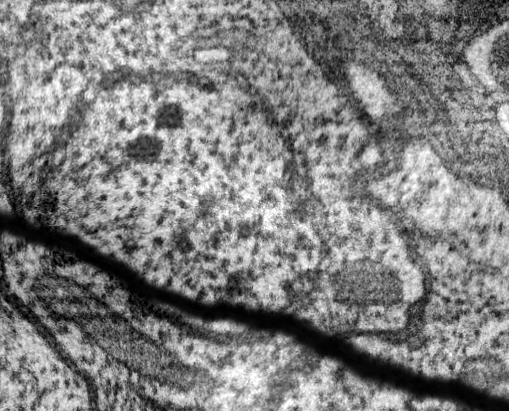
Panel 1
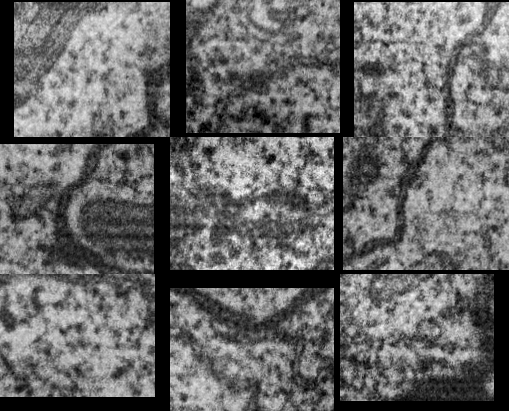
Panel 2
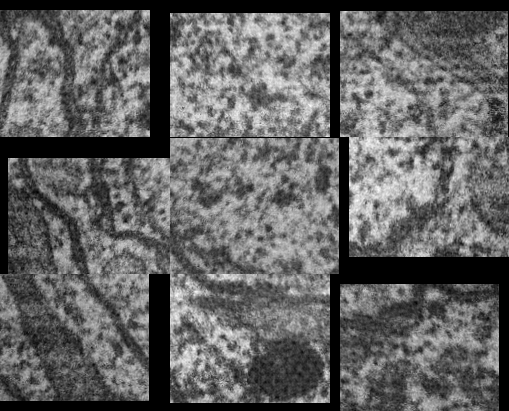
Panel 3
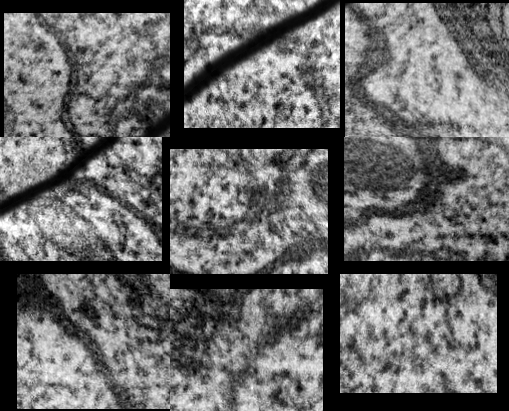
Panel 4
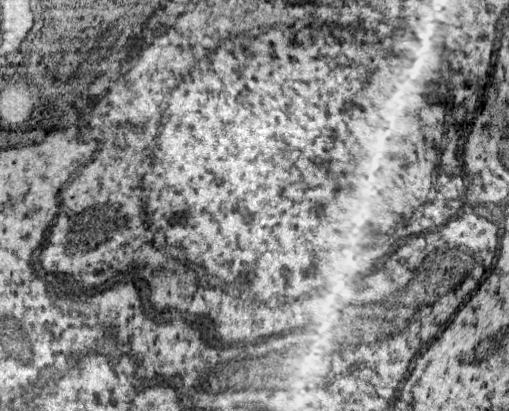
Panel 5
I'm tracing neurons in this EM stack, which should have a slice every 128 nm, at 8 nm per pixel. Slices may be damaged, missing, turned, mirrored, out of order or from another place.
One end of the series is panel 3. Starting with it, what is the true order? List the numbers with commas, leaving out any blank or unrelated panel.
3, 5, 1, 4, 2

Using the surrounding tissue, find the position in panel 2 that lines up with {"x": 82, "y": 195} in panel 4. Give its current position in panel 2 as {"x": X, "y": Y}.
{"x": 385, "y": 264}

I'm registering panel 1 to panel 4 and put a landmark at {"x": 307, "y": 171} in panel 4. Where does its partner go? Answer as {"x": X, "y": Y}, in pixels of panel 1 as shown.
{"x": 303, "y": 265}

